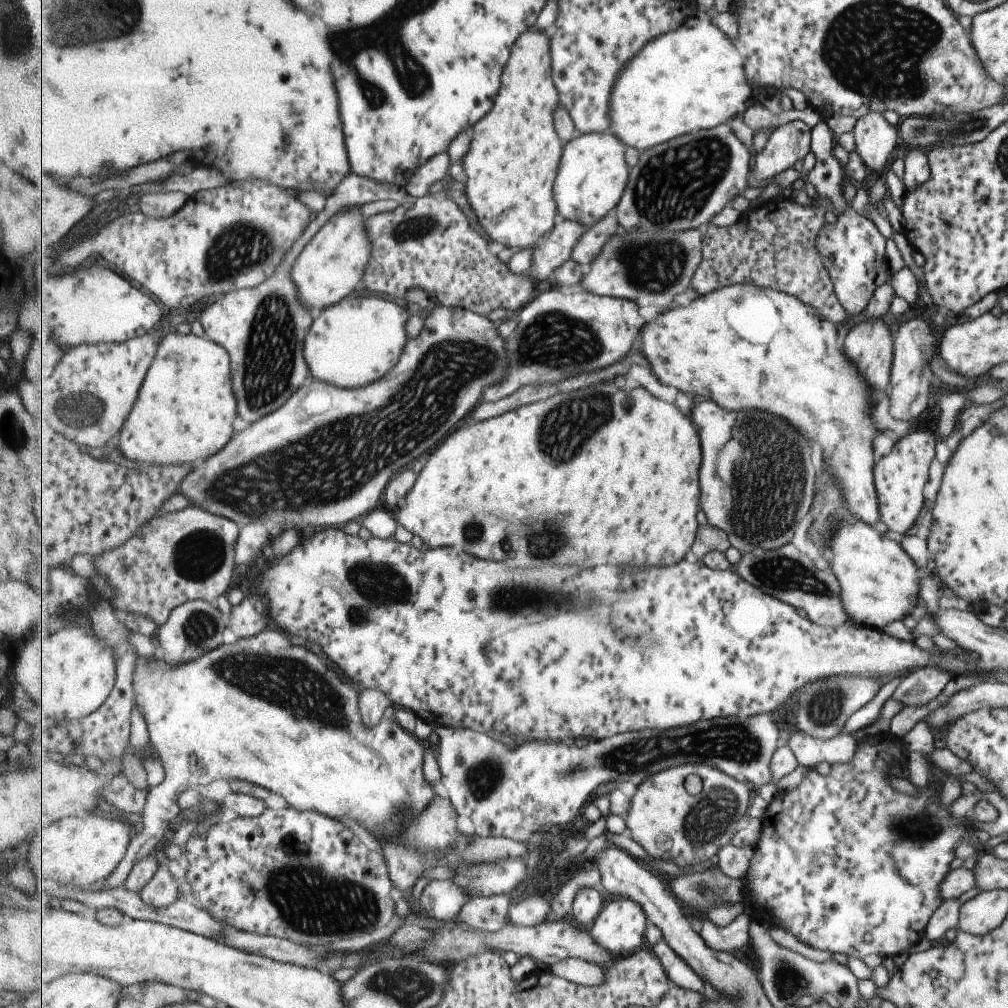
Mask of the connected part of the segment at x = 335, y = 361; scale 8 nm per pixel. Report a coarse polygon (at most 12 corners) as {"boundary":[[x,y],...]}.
{"boundary":[[349,295],[306,334],[311,377],[381,380],[411,340],[405,303]]}

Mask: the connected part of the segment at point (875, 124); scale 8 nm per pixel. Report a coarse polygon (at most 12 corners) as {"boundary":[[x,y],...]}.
{"boundary":[[881,113],[852,128],[854,149],[867,172],[880,170],[897,142]]}

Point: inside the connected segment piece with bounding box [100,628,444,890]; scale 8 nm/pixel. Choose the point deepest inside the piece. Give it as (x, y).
(262, 710)

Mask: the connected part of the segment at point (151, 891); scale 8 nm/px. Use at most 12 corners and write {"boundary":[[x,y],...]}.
{"boundary":[[165,863],[140,892],[143,902],[156,909],[182,897],[179,880]]}

